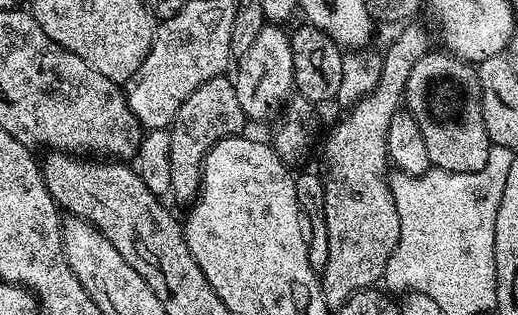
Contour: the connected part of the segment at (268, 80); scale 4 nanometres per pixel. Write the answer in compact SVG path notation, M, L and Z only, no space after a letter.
M277 23L262 24L253 33L251 43L244 46L242 53L245 54L236 58L237 74L232 74L231 80L235 95L239 95L239 107L243 107L250 122L271 120L280 111L281 104L288 99L289 92L294 92L290 34L281 29L284 28Z

